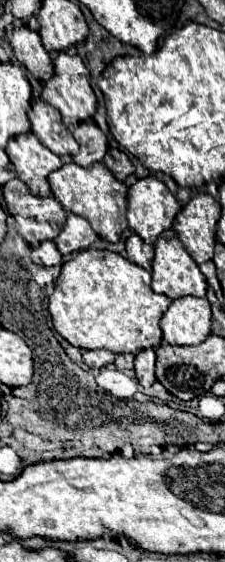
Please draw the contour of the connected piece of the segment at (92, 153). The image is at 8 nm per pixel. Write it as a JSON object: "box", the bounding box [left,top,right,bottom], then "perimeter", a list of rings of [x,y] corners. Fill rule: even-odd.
{"box":[72,121,106,167],"perimeter":[[[84,121],[74,129],[74,139],[80,145],[80,151],[72,157],[72,161],[80,167],[90,167],[92,163],[102,161],[106,155],[106,135],[96,127],[94,121]]]}

